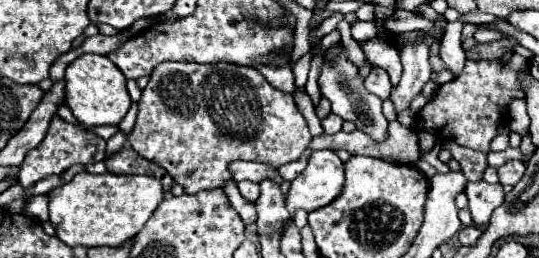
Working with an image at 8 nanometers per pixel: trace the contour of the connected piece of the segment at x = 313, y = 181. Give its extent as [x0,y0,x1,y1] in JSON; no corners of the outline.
[289,151,343,215]

